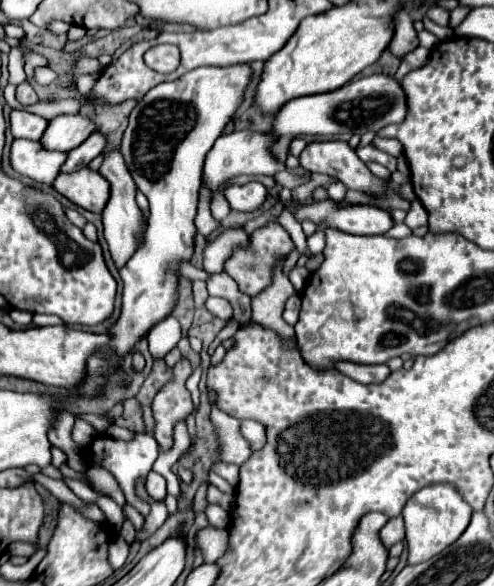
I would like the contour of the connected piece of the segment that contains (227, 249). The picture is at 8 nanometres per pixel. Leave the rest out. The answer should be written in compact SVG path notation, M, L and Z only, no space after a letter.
M230 228L218 234L216 240L208 242L204 248L204 270L208 274L224 272L224 262L232 256L236 248L248 246L248 234L242 228Z

